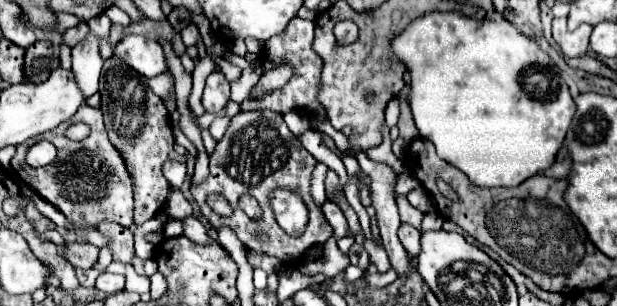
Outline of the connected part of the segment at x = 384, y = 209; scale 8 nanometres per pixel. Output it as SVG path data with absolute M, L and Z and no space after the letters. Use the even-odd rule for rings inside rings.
M356 152L356 160L360 162L362 170L372 178L372 192L370 192L372 206L376 208L382 246L390 258L392 270L396 270L398 278L406 278L410 274L412 266L410 266L410 258L408 258L406 250L402 248L402 244L398 240L400 216L398 216L396 200L392 196L392 184L396 180L396 174L392 172L390 166L370 160L364 152Z

